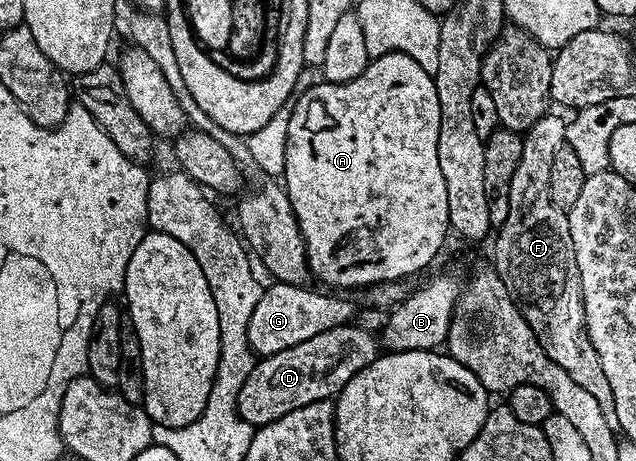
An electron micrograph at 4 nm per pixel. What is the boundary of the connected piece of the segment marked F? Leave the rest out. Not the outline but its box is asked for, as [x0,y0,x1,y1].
[491,114,619,429]

